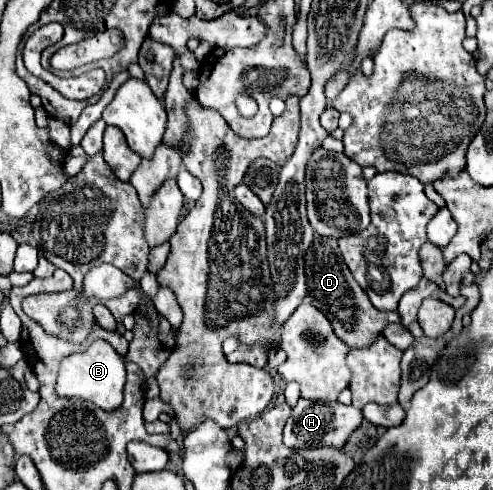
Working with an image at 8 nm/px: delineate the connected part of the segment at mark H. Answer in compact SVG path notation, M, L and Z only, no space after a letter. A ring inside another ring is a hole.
M299 399L293 407L285 431L283 441L287 447L319 447L319 445L331 445L331 447L343 447L347 437L361 425L363 415L361 409L355 409L353 405L341 405L339 401L325 403L325 401L311 401L311 399Z

